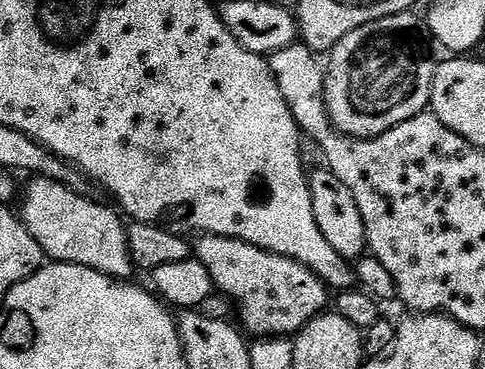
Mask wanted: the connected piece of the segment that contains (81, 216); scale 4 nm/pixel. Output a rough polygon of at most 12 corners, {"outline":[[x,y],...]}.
{"outline":[[35,177],[21,218],[48,260],[137,268],[114,206]]}

